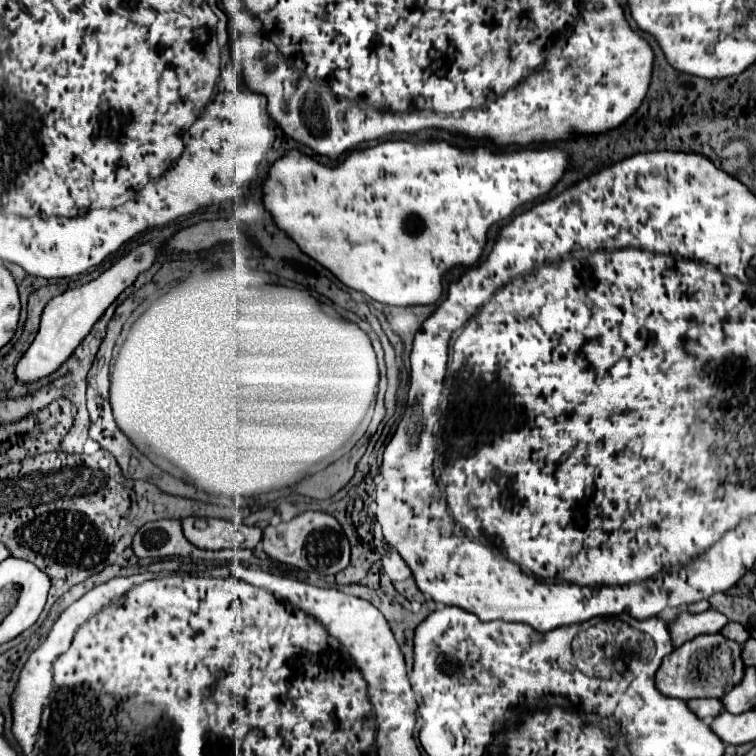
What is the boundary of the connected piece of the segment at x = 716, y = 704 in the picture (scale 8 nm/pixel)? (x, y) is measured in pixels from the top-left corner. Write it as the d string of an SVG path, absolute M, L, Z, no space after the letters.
M688 700L688 706L692 712L698 714L698 718L702 720L712 720L716 718L720 712L724 712L722 700Z

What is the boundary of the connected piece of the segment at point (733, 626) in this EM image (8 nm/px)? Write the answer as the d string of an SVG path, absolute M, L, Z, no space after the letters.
M736 622L726 624L726 626L722 628L722 634L724 634L726 638L730 638L730 640L738 642L738 644L744 644L744 642L750 638L750 634L746 632L746 628L744 628L744 626L740 626L740 624L736 624Z

